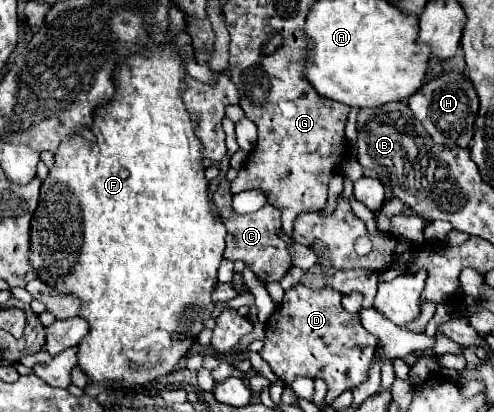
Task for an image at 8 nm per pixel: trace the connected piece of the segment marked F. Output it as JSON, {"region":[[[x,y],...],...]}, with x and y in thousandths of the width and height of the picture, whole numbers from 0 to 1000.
{"region":[[[334,109],[326,129],[302,133],[302,138],[269,138],[257,143],[257,153],[237,172],[233,192],[241,201],[233,245],[217,250],[217,260],[204,260],[204,269],[192,274],[192,299],[184,303],[188,328],[196,333],[192,347],[176,347],[164,333],[148,333],[140,342],[128,342],[111,371],[111,400],[99,415],[99,430],[83,449],[83,483],[63,532],[63,600],[59,600],[59,633],[71,648],[79,677],[119,706],[123,716],[156,716],[164,726],[160,769],[168,769],[180,784],[180,808],[160,833],[156,852],[156,886],[160,896],[180,915],[188,930],[217,930],[221,949],[245,944],[245,939],[269,939],[269,934],[294,934],[306,920],[318,920],[326,910],[350,905],[354,886],[383,857],[387,837],[395,833],[399,813],[411,803],[415,779],[427,774],[431,760],[431,731],[427,716],[439,697],[439,653],[451,633],[451,604],[455,604],[455,551],[447,532],[431,517],[427,493],[419,483],[423,439],[411,425],[407,400],[407,347],[395,333],[395,299],[379,279],[379,265],[366,245],[366,216],[370,216],[370,182],[374,158],[354,133],[354,124]]]}

